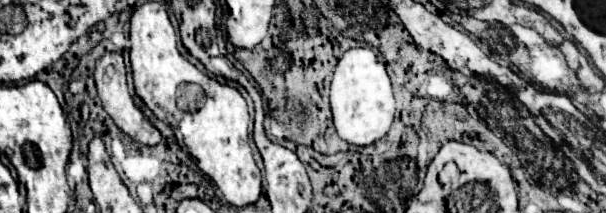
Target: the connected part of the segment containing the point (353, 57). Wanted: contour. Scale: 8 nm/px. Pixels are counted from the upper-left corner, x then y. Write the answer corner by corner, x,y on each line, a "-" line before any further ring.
369,47
349,49
339,59
331,81
331,111
339,137
351,145
367,147
387,135
395,115
395,95
383,61

